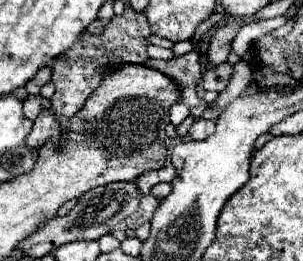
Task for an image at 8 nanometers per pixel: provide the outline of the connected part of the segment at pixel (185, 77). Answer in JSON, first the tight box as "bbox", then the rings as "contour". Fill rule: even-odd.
{"bbox":[144,51,206,107],"contour":[[[190,51],[190,53],[182,55],[182,57],[168,59],[168,61],[148,59],[144,65],[154,67],[154,69],[162,71],[166,77],[170,77],[174,81],[174,85],[178,87],[178,91],[182,93],[182,103],[186,107],[206,105],[206,101],[200,99],[198,93],[196,93],[198,83],[200,83],[200,73],[202,73],[200,55],[196,51]]]}

